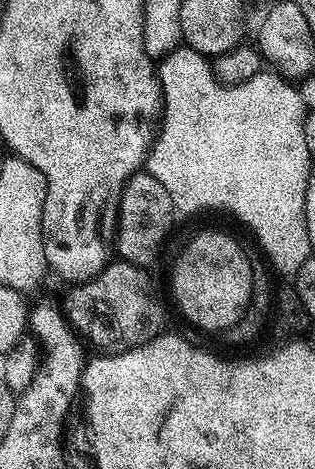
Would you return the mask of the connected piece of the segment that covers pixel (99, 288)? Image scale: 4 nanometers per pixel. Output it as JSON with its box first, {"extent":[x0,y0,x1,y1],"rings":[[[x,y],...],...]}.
{"extent":[64,260,166,355],"rings":[[[121,260],[111,261],[105,268],[95,275],[79,281],[66,294],[64,301],[64,313],[71,327],[87,343],[95,346],[95,351],[105,352],[107,355],[123,354],[125,350],[131,350],[137,346],[148,344],[158,334],[163,333],[166,322],[166,310],[162,307],[162,302],[158,299],[158,290],[154,287],[154,282],[149,278],[147,271],[141,266],[133,266],[130,262]]]}

